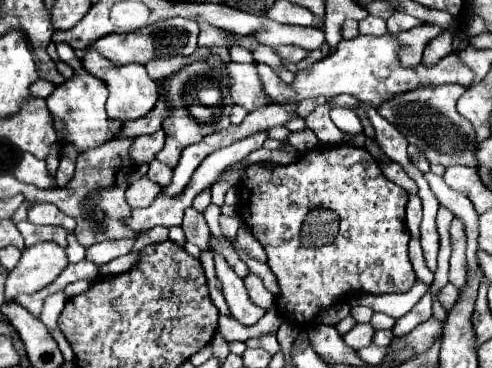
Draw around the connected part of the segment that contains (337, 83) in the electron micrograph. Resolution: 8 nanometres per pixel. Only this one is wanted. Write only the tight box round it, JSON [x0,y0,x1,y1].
[292,34,474,108]

